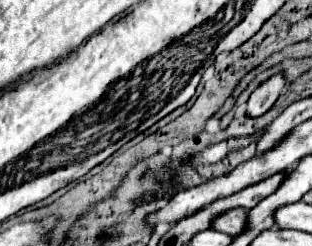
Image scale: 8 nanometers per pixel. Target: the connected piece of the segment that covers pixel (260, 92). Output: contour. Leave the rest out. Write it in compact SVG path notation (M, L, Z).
M278 73L274 77L270 77L268 81L264 81L248 99L246 103L246 117L260 117L266 111L272 109L272 105L276 103L276 99L280 97L282 89L286 87L284 75Z

